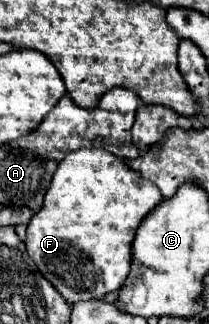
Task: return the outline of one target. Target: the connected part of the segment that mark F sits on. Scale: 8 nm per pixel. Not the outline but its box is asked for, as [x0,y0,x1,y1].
[27,148,163,302]

